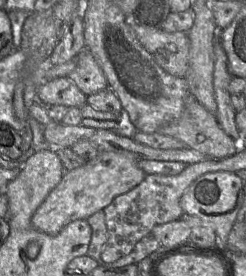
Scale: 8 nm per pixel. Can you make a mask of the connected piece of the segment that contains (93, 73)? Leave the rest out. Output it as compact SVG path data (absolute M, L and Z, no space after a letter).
M87 48L81 50L75 59L76 68L71 72L69 78L85 95L97 93L108 87L104 72Z

